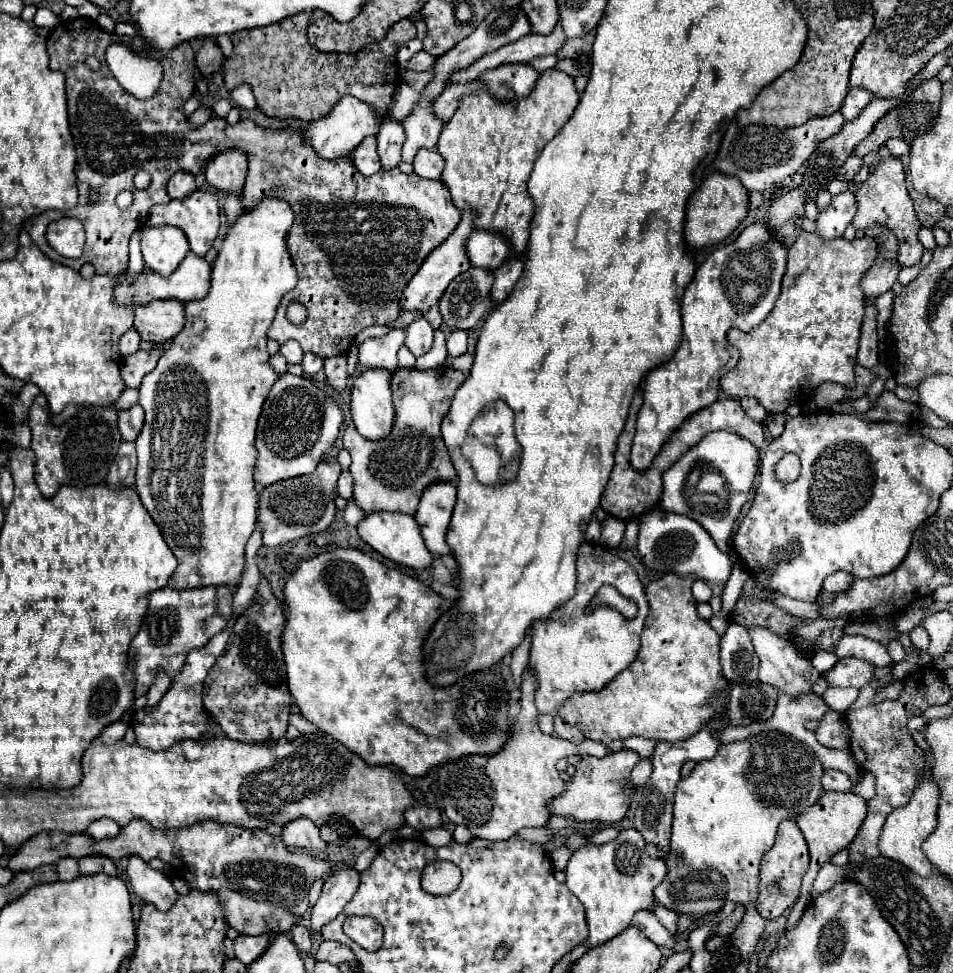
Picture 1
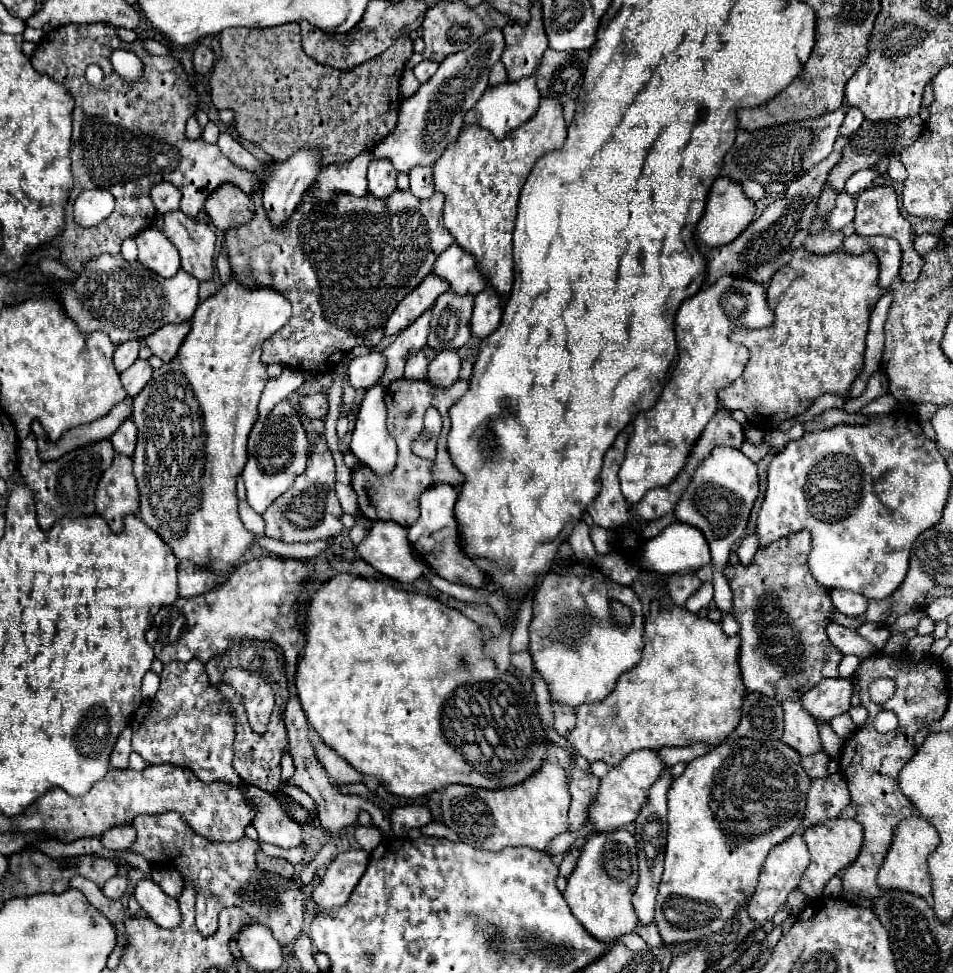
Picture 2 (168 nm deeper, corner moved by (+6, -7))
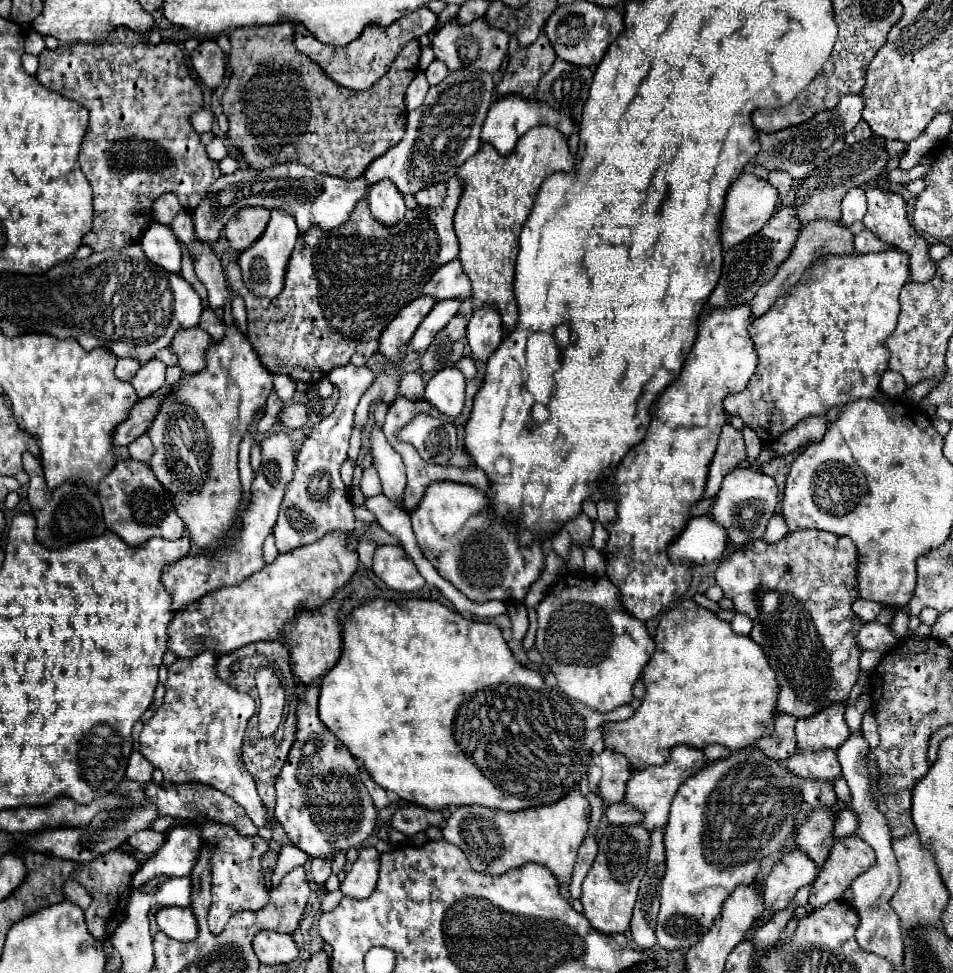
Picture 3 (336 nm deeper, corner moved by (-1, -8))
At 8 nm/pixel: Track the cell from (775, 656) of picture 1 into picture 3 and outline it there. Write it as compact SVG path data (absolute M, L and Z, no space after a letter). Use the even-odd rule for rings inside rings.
M796 748L796 752L786 760L786 768L800 778L820 778L830 782L842 774L836 752L832 750L800 752L800 748Z

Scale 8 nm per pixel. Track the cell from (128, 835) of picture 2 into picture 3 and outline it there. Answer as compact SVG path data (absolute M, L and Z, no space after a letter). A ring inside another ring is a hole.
M146 828L146 830L140 830L140 832L132 834L132 836L128 838L128 844L130 844L134 850L138 850L138 852L152 854L152 852L156 852L156 850L164 844L164 840L166 840L164 834L154 832L152 828Z

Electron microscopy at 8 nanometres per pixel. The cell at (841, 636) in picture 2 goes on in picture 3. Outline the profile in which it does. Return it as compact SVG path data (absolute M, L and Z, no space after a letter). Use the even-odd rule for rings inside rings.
M866 622L858 634L856 634L856 644L864 650L880 650L888 652L890 648L896 646L896 638L890 630L890 626L876 624L876 622Z

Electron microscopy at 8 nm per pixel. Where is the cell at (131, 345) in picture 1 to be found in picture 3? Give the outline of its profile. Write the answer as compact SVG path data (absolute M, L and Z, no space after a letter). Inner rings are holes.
M120 358L118 364L116 364L116 376L118 376L120 380L130 380L130 378L136 374L136 370L138 370L140 366L142 366L142 364L140 364L138 360Z

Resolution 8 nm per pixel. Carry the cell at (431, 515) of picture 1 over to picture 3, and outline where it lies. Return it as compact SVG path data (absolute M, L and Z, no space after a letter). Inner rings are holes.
M458 482L428 486L420 506L410 514L418 546L438 574L472 602L522 602L530 584L542 572L542 544L534 542L532 548L518 546L514 524L488 514L486 506L486 494L472 486Z

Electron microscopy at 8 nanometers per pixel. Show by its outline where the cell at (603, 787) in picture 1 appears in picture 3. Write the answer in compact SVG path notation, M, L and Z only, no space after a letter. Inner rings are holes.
M674 746L670 750L670 758L666 760L666 764L662 766L648 766L644 770L636 770L632 772L632 776L626 782L626 792L624 792L624 802L632 808L636 808L636 812L642 812L642 824L648 830L660 828L668 822L668 810L670 804L676 796L678 786L690 778L692 774L696 774L702 766L706 766L708 760L704 758L702 750L690 748L690 746Z

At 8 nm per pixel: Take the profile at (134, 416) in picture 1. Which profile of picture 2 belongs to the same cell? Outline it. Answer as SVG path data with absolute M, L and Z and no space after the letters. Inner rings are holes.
M131 419L125 421L117 429L117 433L111 437L111 443L113 443L115 453L131 457L133 451L135 451L135 443L137 443L137 427L135 427L135 423Z

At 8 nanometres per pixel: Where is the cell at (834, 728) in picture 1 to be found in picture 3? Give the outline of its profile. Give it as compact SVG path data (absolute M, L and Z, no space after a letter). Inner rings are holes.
M804 780L802 796L810 806L830 806L836 800L834 786L828 784L828 780Z

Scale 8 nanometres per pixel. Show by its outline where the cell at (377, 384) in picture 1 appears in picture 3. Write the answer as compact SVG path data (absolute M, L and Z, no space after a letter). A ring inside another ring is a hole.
M378 424L372 426L372 432L370 432L370 454L372 454L372 466L378 470L378 476L382 480L382 492L398 506L400 506L400 498L402 498L402 492L404 492L404 486L406 486L406 474L404 474L404 462L400 460L400 454L388 444L382 428Z

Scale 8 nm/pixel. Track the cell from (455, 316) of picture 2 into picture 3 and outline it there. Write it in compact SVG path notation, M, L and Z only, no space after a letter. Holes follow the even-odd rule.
M460 312L436 334L428 350L422 354L422 370L438 372L448 366L456 366L464 356L468 320Z

